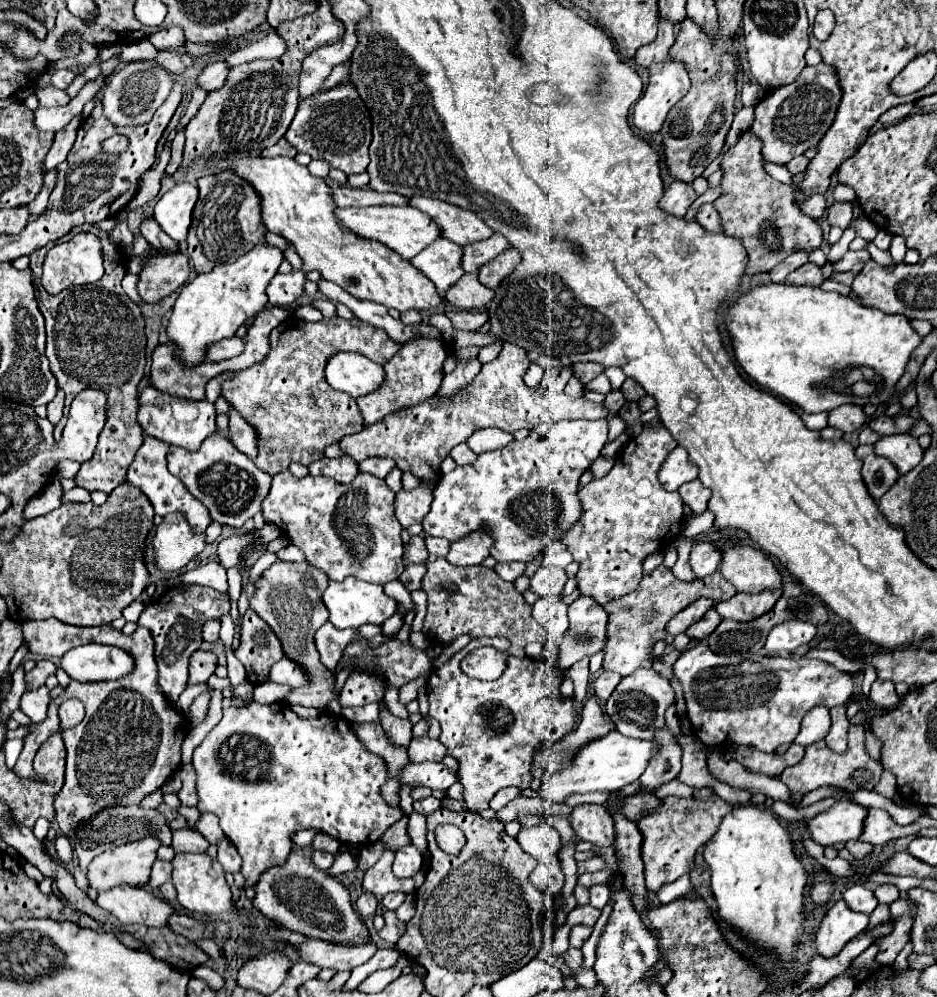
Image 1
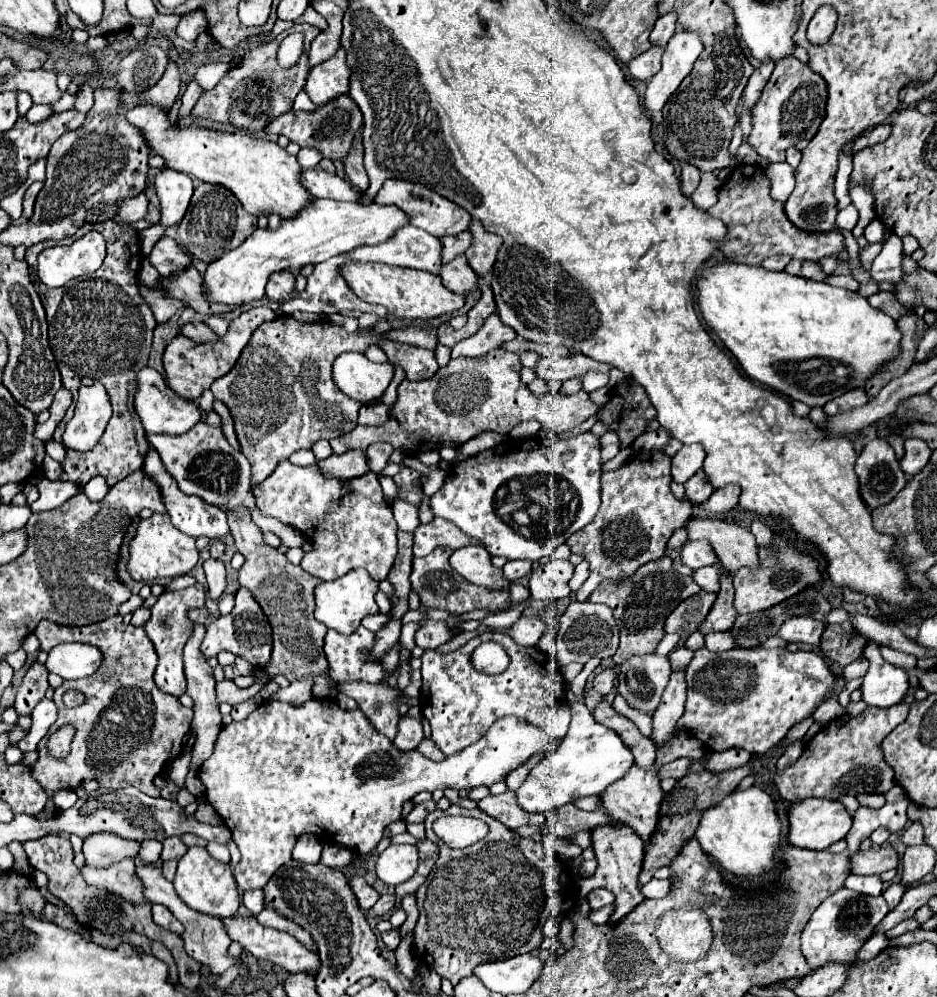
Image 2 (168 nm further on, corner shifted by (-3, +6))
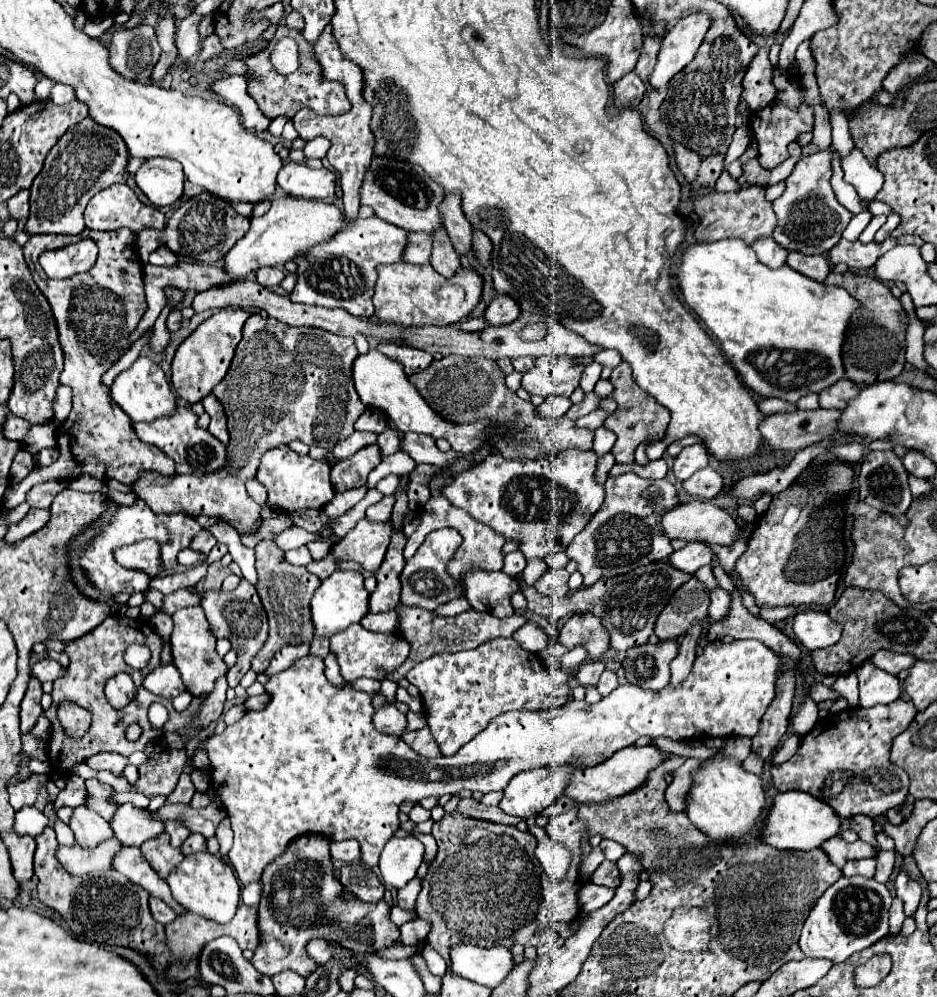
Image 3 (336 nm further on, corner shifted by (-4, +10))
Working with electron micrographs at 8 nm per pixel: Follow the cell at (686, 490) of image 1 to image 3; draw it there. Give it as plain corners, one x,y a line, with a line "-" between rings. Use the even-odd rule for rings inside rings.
711,466
701,468
699,472
695,472
691,478
687,478
683,482
683,488
687,494
691,494
695,498
703,498
703,500
714,498
723,487
721,474
717,470
713,470

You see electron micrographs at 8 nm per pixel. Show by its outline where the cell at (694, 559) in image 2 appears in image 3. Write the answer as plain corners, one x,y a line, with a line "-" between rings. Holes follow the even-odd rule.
689,542
685,544
681,550
675,550
669,558
669,562
689,574
695,574
697,568
711,564
713,560
713,552
705,542

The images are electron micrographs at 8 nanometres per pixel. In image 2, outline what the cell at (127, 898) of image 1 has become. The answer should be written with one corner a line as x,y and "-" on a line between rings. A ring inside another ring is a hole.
126,858
122,862
114,862
106,868
94,868
94,866
84,864
82,876
90,886
118,894
132,904
146,902
146,898
142,896
142,882
134,874
134,860
132,858

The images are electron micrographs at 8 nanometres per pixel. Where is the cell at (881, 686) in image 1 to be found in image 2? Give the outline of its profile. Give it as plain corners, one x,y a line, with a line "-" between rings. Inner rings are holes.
870,642
864,650
864,656
870,662
870,668
862,684
862,700
874,708
890,708
898,704
908,692
908,674
904,668
888,664
880,656
878,644

